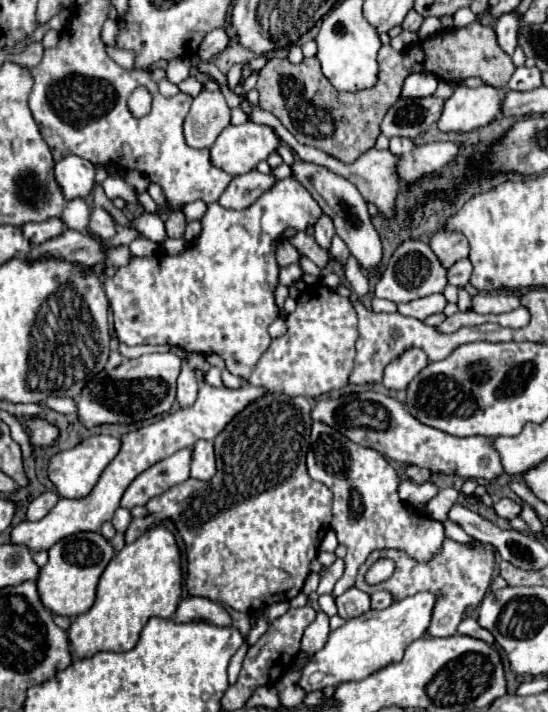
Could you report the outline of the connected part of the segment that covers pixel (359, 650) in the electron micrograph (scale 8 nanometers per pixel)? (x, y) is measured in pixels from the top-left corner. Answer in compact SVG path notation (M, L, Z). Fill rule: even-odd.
M420 592L390 604L386 610L370 610L358 618L348 620L344 626L330 632L322 650L314 652L312 656L306 656L304 652L296 656L294 664L300 668L298 686L304 692L314 692L326 686L338 686L342 682L358 682L392 662L400 662L404 650L414 640L424 636L430 624L432 608L434 594Z

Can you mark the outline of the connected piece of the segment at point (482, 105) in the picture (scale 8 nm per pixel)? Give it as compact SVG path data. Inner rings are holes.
M494 86L480 88L456 88L456 92L444 102L438 128L442 132L470 132L486 126L500 114L502 92Z

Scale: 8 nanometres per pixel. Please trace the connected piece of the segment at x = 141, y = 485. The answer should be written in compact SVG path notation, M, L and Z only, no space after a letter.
M182 448L172 456L156 462L154 466L150 466L132 480L132 484L126 488L120 500L120 506L128 510L134 506L144 506L150 498L160 496L168 488L188 480L190 460L192 460L192 448Z

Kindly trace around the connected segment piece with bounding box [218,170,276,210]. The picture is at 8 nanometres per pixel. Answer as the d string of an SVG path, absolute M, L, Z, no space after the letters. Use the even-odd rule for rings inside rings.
M250 170L244 176L234 176L232 182L228 184L228 188L224 190L224 194L220 196L218 204L224 208L232 208L232 210L248 208L274 182L276 182L276 178L272 174L260 174L258 170Z

